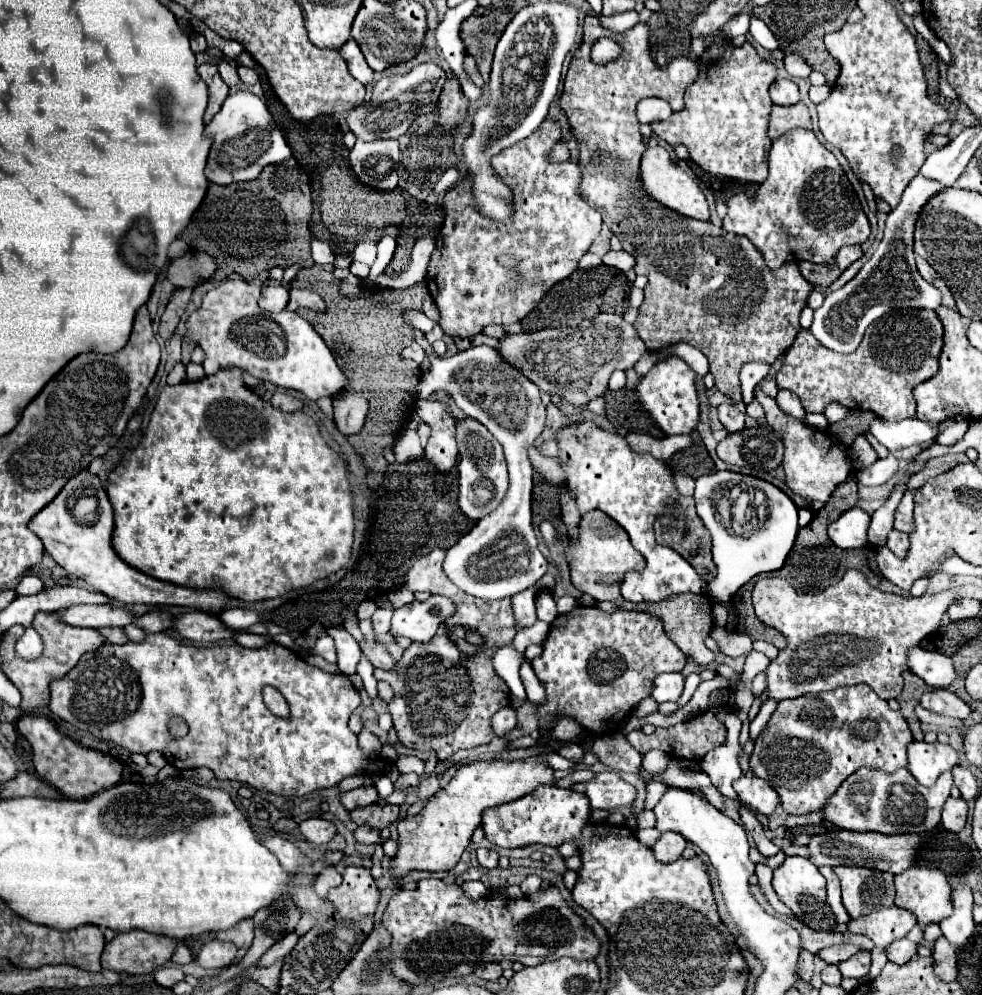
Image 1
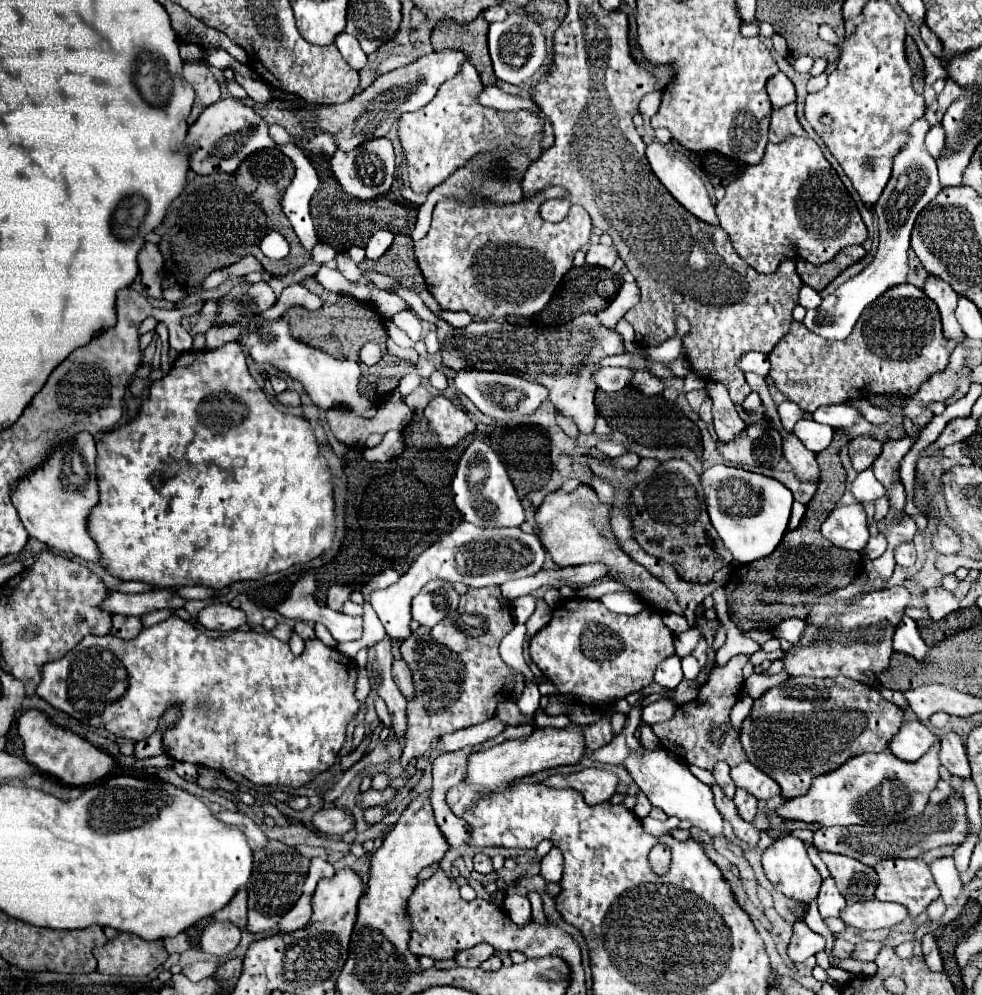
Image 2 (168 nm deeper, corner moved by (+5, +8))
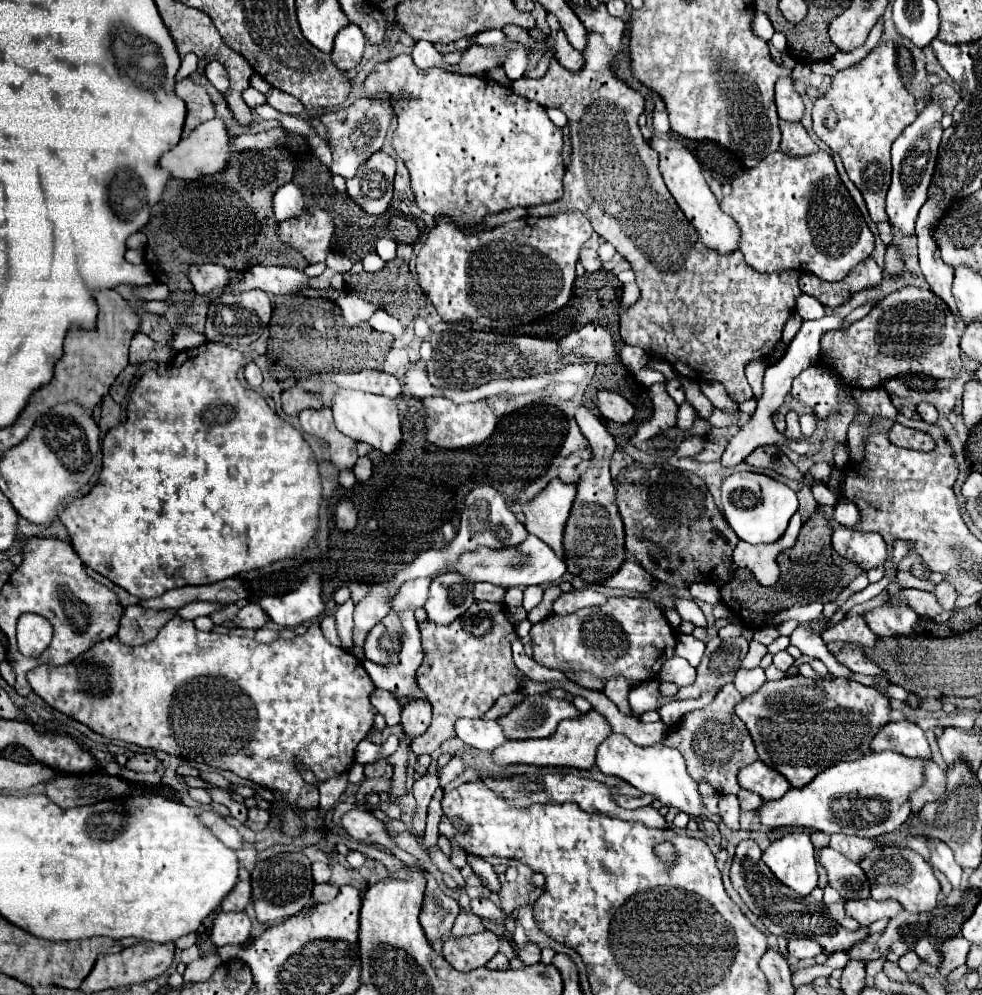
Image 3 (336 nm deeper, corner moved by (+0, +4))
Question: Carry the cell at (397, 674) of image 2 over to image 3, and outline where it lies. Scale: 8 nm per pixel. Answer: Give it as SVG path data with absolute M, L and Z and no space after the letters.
M408 698L408 704L402 706L402 722L400 724L404 728L404 734L408 734L408 738L412 740L418 734L426 732L430 718L432 718L430 702L426 702L422 698L414 698L414 702L410 702L410 698Z

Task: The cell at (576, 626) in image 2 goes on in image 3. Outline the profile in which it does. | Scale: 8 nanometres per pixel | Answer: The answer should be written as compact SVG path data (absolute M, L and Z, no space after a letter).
M628 596L610 598L604 606L582 608L566 616L552 614L546 620L532 626L530 638L534 646L534 660L538 664L560 672L590 672L602 682L606 682L612 676L624 676L630 688L636 688L642 682L656 678L666 660L668 646L670 646L670 654L674 652L676 646L676 632L672 626L668 626L668 620L654 606L654 602L648 598L628 598Z

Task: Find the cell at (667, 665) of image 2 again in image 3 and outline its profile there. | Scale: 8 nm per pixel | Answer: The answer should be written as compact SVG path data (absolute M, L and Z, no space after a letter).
M680 656L666 660L660 672L660 682L672 682L676 686L690 686L694 678L696 678L696 670Z

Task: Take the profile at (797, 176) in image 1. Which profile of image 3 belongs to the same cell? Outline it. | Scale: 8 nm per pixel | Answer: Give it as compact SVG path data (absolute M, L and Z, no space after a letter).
M780 150L772 152L758 166L746 170L732 182L732 192L720 202L720 208L736 220L742 232L738 250L744 254L746 264L756 272L772 274L782 270L798 270L812 272L828 282L838 282L874 250L874 234L842 184L832 156L824 150L808 156L788 156Z

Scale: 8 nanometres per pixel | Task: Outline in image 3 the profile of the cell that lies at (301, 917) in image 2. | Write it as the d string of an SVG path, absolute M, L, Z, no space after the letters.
M316 884L312 890L312 904L322 904L322 902L330 902L336 896L338 888L332 884Z

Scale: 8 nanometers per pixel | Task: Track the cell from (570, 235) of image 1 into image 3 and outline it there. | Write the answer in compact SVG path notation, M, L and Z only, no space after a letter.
M578 210L560 212L546 218L524 216L484 232L464 232L452 220L440 220L426 234L426 242L418 252L418 284L446 322L470 320L486 326L488 330L502 332L506 328L552 314L568 302L576 278L574 266L578 262L580 248L590 240L592 232L594 230L588 218Z

